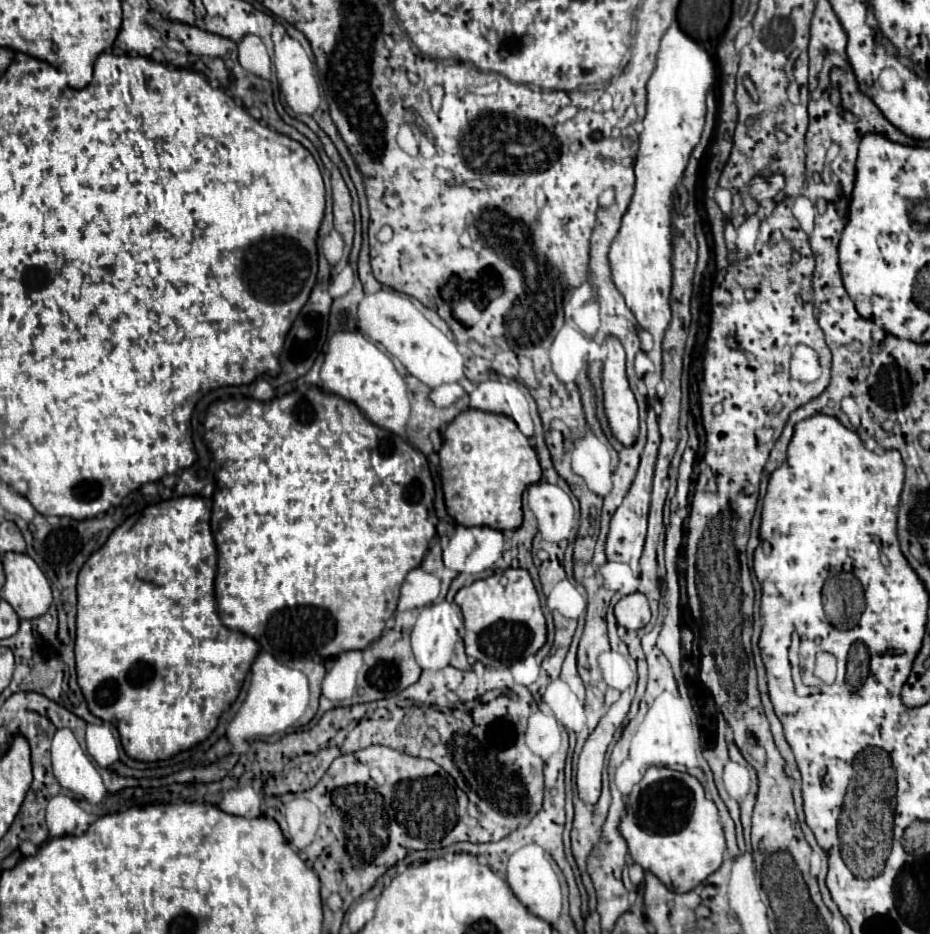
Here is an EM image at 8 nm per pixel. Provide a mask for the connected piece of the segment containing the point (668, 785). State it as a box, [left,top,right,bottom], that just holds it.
[619,767,725,893]

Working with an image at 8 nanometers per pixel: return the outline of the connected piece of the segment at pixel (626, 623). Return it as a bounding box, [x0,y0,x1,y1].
[615,593,651,631]

